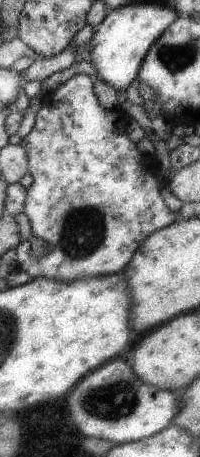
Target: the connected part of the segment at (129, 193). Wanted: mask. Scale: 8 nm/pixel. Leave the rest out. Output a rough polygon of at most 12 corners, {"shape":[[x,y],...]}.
{"shape":[[76,74],[22,139],[32,278],[124,269],[183,219],[125,107]]}

